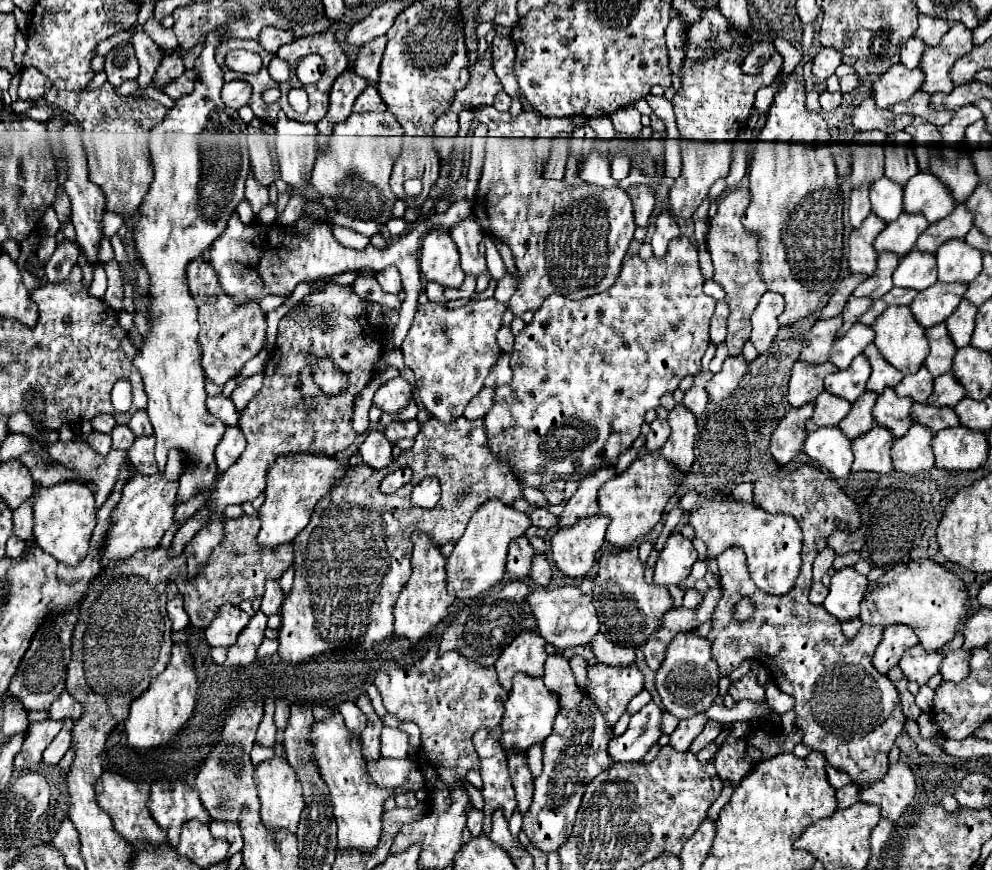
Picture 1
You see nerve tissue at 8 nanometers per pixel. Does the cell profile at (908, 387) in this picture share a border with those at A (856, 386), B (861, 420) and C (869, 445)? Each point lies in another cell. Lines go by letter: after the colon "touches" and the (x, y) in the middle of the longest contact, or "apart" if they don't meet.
A: apart
B: apart
C: apart

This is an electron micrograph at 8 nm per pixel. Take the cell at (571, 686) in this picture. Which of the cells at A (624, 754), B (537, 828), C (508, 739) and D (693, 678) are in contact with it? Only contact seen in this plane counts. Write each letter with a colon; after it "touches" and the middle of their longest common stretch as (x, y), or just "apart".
A: apart
B: touches (576, 705)
C: touches (552, 690)
D: apart

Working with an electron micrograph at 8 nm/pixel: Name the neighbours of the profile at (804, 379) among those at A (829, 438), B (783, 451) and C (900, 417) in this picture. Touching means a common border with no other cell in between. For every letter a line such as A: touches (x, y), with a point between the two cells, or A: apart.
A: apart
B: touches (802, 405)
C: apart

